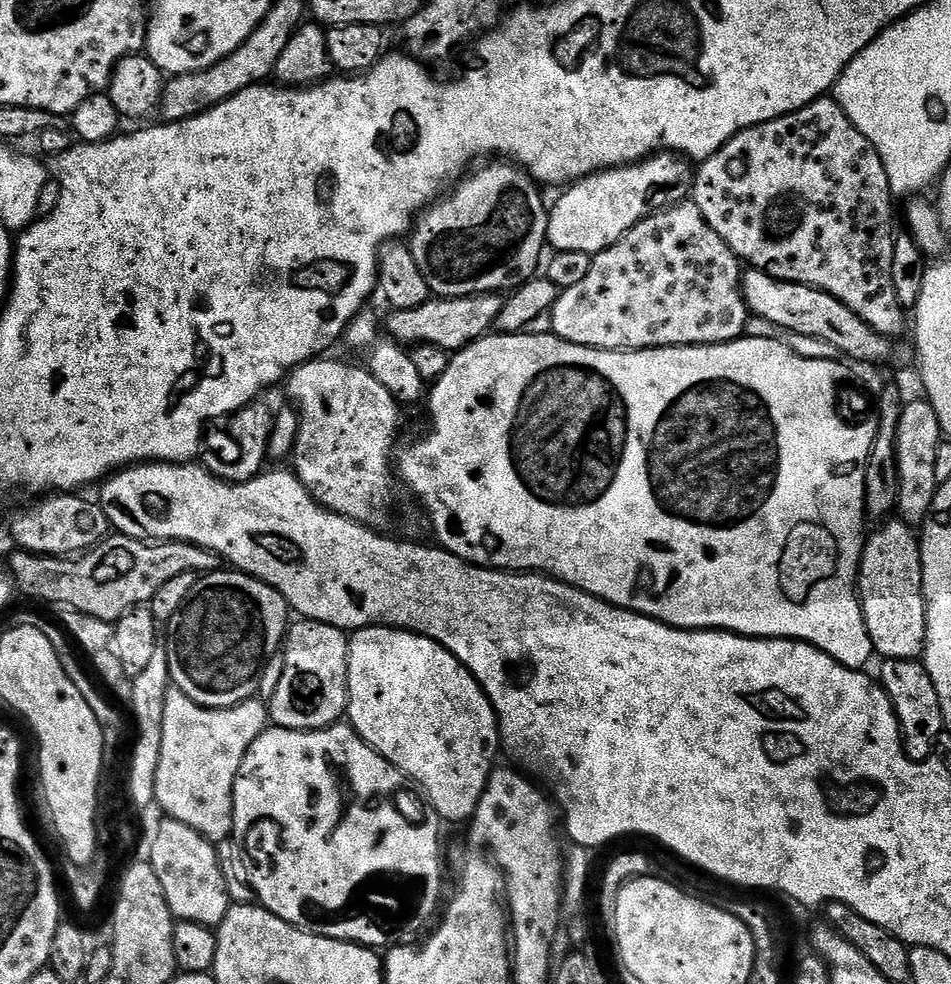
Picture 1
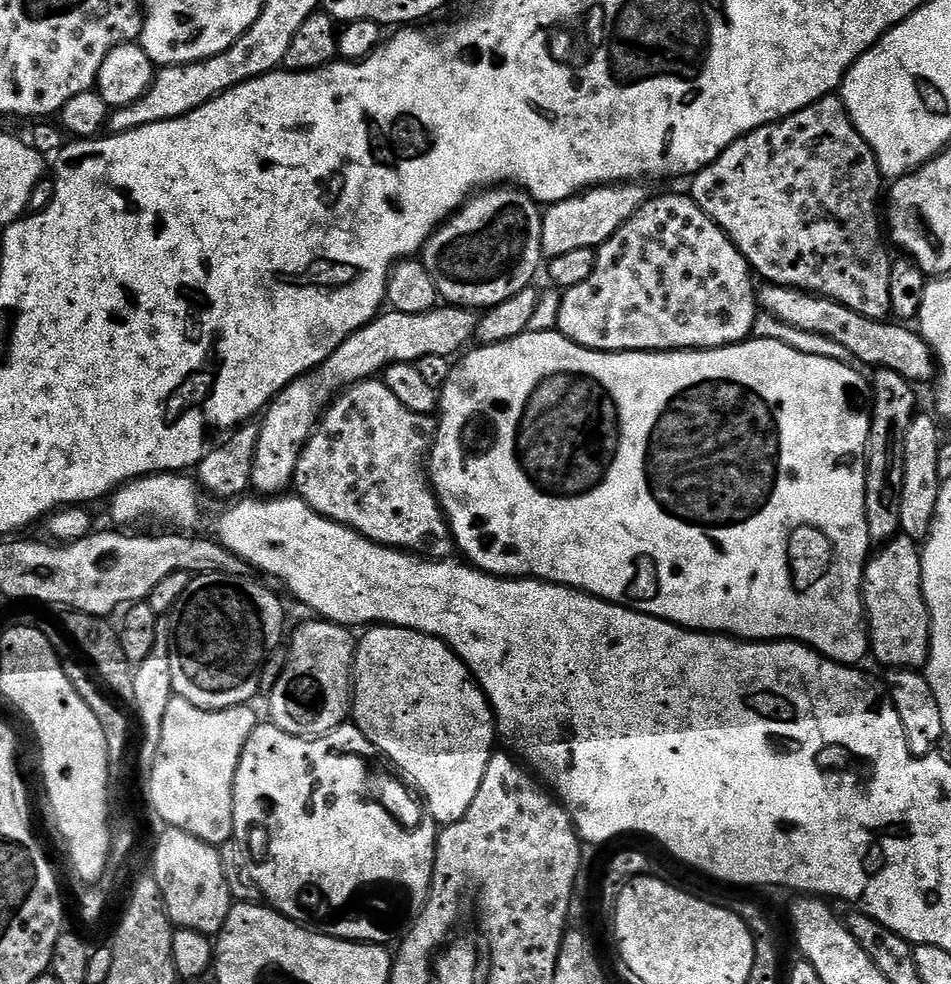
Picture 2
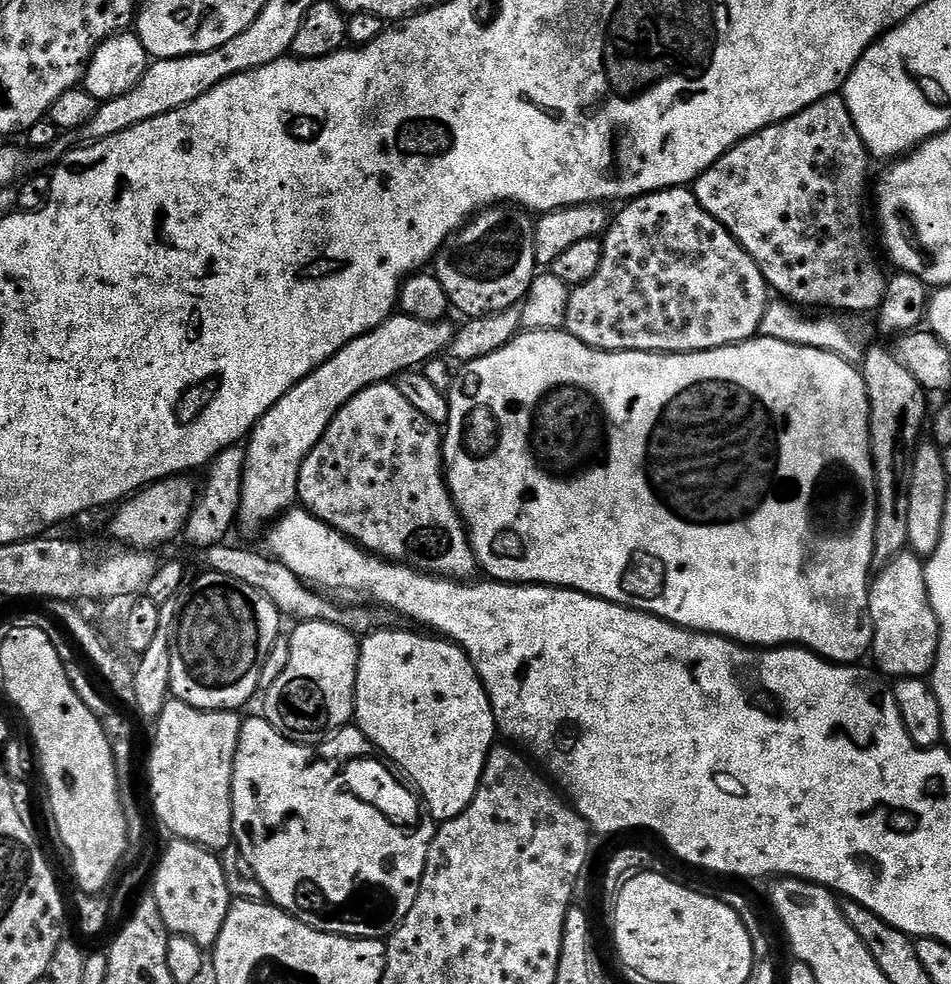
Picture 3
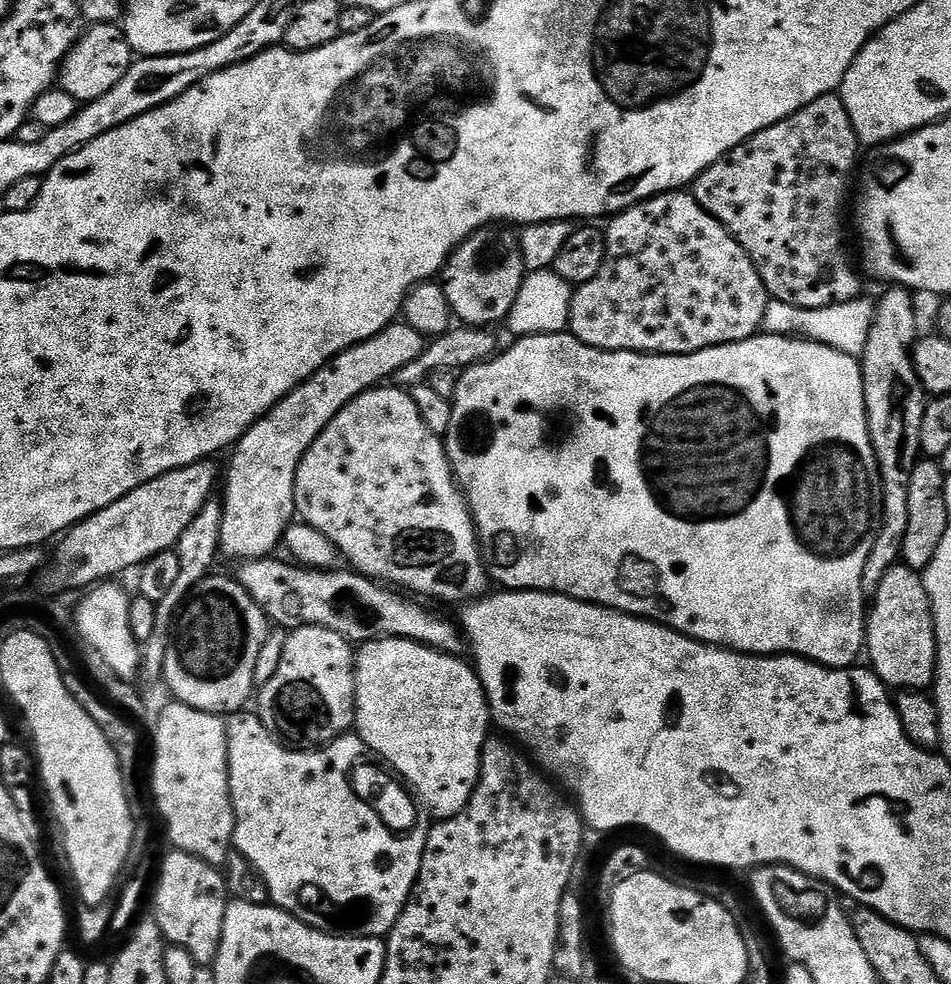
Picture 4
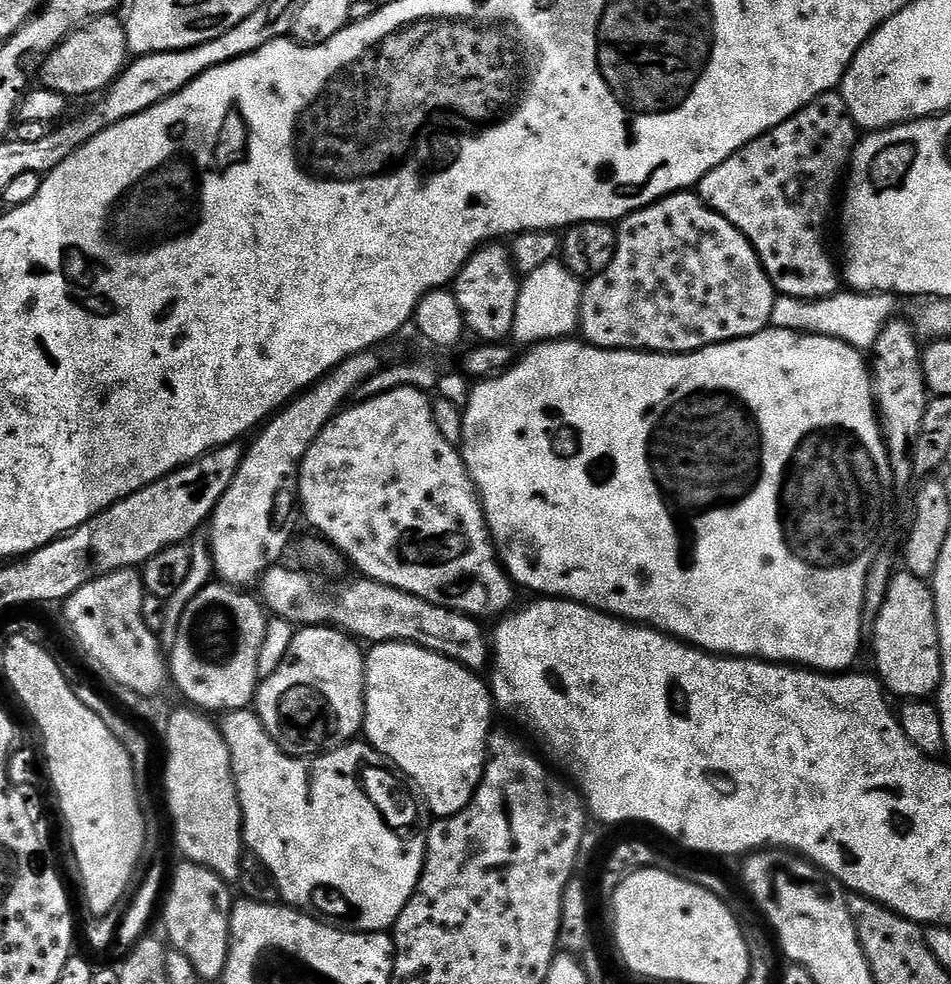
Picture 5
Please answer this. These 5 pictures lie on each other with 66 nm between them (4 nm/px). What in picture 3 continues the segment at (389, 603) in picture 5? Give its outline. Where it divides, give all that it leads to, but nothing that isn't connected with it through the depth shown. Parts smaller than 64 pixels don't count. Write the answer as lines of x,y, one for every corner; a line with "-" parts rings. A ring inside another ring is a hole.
225,542
207,549
203,556
205,562
208,563
207,571
226,574
226,578
234,578
238,582
246,582
246,586
254,586
254,590
266,594
266,598
270,598
270,602
274,602
281,617
288,619
289,616
292,622
328,620
332,624
342,625
353,634
367,634
381,627
379,611
368,606
335,608
332,605
335,603
327,595
321,594
317,589
305,584
303,580
299,580
290,569
272,559
271,555
261,552
255,552
252,548
235,548
232,542

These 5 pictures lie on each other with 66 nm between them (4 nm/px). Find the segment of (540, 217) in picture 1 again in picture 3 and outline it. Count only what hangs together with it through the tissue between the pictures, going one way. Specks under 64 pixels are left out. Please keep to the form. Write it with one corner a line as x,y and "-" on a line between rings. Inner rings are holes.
493,206
485,208
472,217
456,235
450,237
436,254
434,274
446,290
449,305
456,308
464,318
485,316
517,307
527,296
530,286
538,275
538,265
534,254
533,217
519,206

